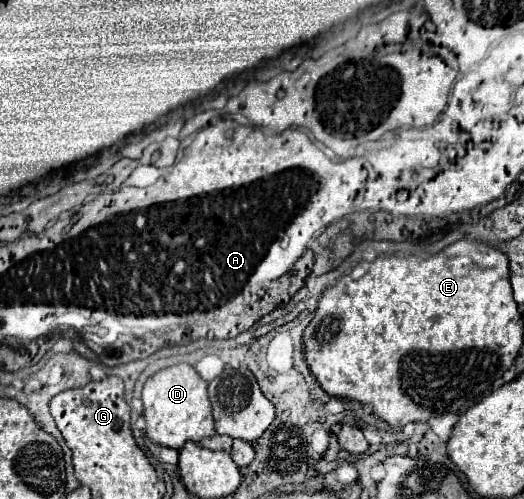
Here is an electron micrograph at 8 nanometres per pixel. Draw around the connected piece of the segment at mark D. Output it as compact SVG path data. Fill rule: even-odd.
M180 363L154 373L142 389L142 403L144 403L144 419L146 419L146 437L160 445L182 449L186 441L200 443L204 437L212 437L216 433L212 407L206 395L208 383L196 373L194 367Z

